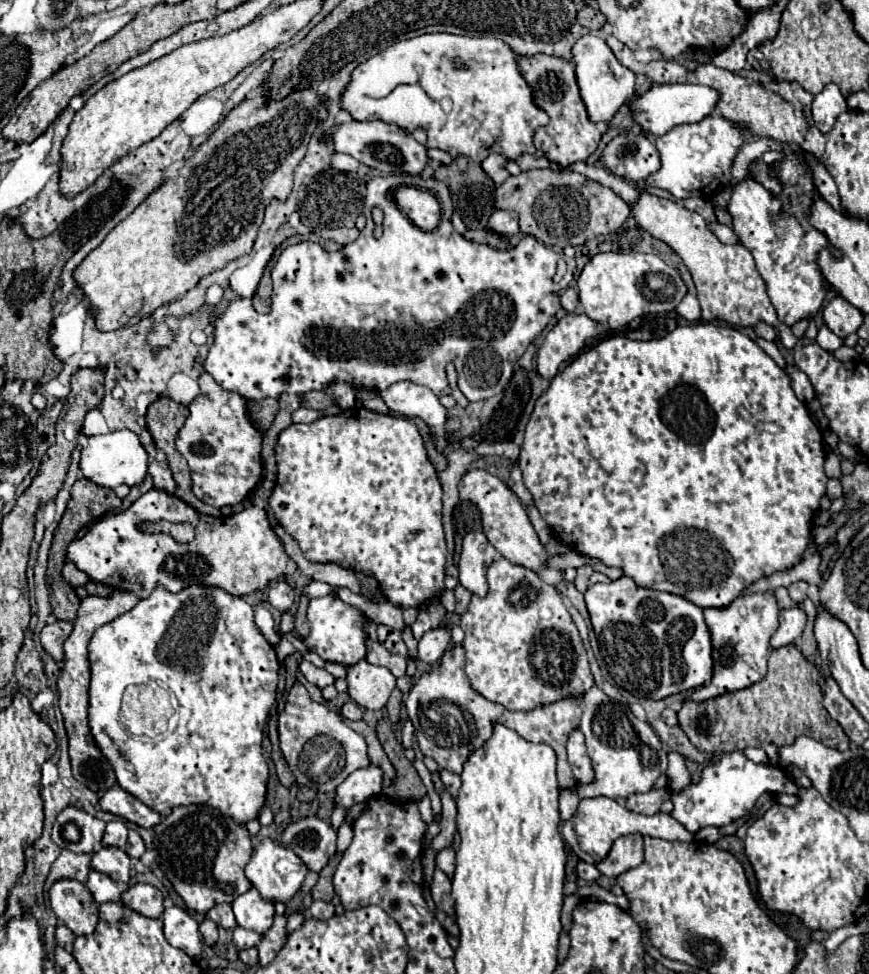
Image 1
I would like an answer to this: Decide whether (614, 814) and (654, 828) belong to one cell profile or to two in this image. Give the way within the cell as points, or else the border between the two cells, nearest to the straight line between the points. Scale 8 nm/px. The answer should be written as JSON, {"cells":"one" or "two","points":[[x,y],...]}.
{"cells":"one","points":[[634,824]]}

